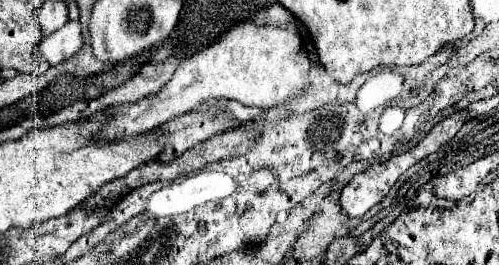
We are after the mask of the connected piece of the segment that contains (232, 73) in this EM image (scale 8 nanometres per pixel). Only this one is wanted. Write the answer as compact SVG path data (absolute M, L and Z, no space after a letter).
M255 18L245 20L225 34L225 46L217 46L215 52L209 52L209 60L203 60L203 54L207 52L195 52L193 56L183 58L173 78L157 94L135 104L107 108L103 112L107 124L101 128L101 136L97 140L113 142L147 134L161 124L219 98L235 100L243 106L267 112L269 108L291 104L293 98L311 86L311 62L293 26L267 26L257 24Z

